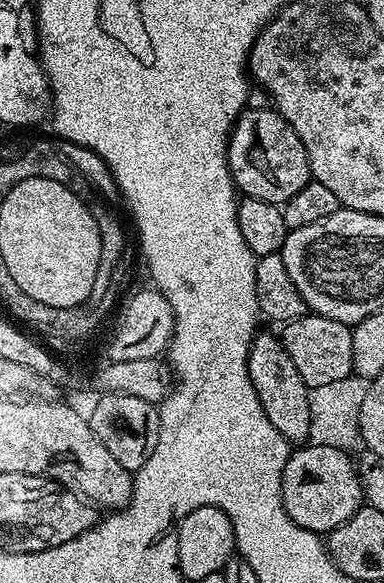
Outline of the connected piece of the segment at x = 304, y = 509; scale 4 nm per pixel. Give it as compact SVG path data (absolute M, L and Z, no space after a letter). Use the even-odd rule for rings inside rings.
M302 445L291 450L282 470L282 500L296 525L319 533L335 531L364 506L355 460L345 450L323 445Z

